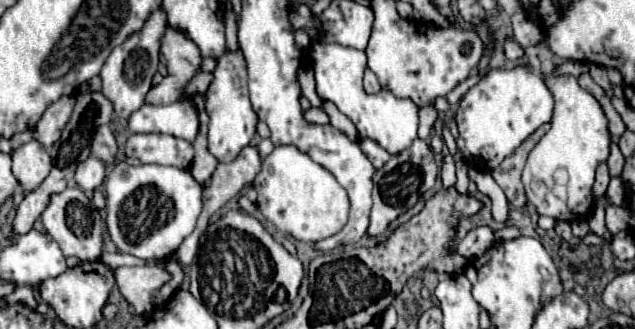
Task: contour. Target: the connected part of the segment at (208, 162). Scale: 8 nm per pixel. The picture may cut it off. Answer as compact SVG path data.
M202 114L202 124L200 124L200 132L196 136L196 140L192 142L194 144L194 150L196 150L196 156L194 156L194 162L190 166L190 172L192 176L204 184L212 172L216 170L218 166L218 160L208 152L208 142L206 142L206 114Z

